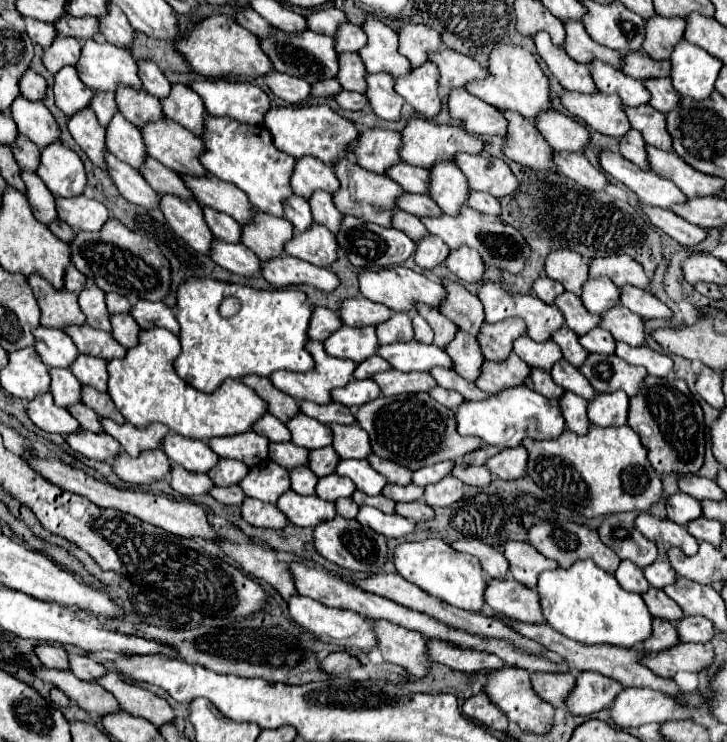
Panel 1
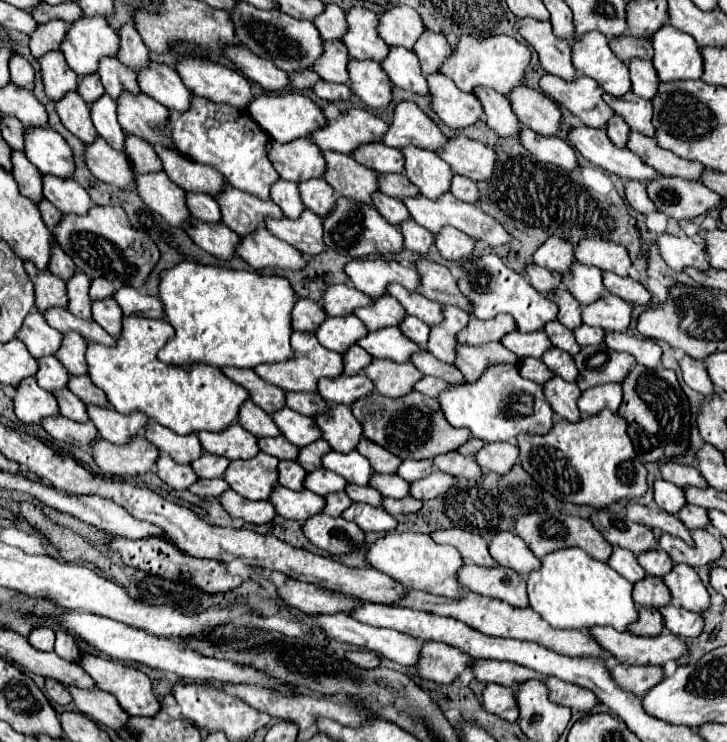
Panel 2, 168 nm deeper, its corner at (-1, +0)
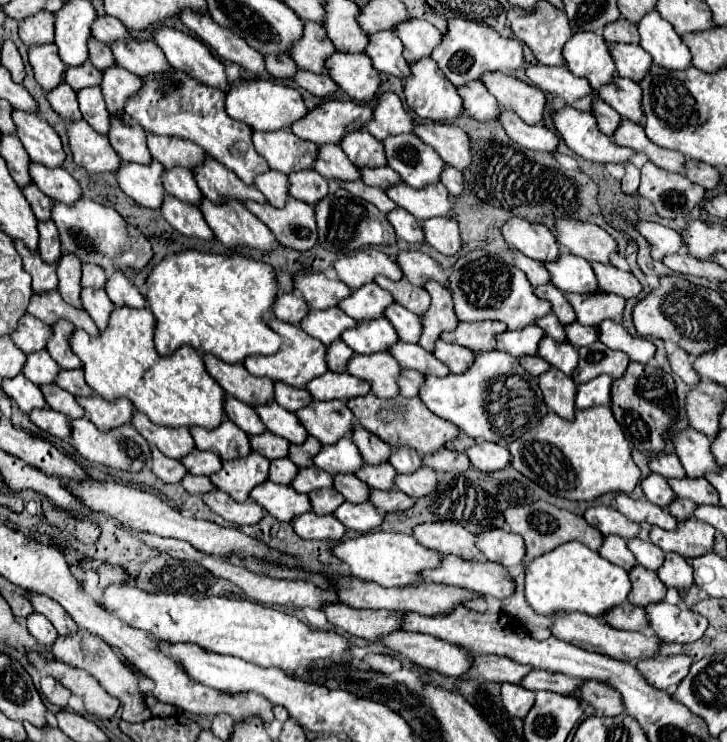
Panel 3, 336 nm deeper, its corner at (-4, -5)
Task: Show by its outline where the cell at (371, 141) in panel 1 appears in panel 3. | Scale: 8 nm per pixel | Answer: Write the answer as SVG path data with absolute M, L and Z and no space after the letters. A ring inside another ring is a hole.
M326 100L320 108L308 112L304 120L298 120L292 126L292 132L302 140L310 140L318 146L340 144L342 136L354 130L362 130L370 120L372 110L366 104L356 104L352 100Z

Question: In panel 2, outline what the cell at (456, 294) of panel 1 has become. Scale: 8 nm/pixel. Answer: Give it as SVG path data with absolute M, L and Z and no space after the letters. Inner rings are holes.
M417 259L415 269L419 271L419 287L417 293L425 295L431 301L437 301L441 305L457 305L463 307L465 311L471 311L471 303L457 291L457 279L449 273L445 265L427 261L427 259Z

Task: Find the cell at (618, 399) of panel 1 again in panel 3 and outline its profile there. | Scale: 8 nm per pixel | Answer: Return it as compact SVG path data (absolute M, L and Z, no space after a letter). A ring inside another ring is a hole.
M598 376L578 386L576 408L584 410L584 408L594 408L594 406L610 406L610 388L612 388L610 376Z

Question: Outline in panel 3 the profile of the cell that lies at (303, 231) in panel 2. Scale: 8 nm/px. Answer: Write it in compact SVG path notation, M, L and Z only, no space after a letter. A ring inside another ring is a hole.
M290 198L284 208L274 208L270 204L264 206L258 202L246 202L246 208L274 232L282 246L302 252L316 246L318 228L310 204Z

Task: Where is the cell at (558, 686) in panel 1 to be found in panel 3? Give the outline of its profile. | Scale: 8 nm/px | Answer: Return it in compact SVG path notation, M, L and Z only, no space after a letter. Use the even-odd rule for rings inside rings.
M584 682L576 696L580 696L582 700L586 700L596 712L600 712L602 716L618 716L622 714L622 700L618 696L616 690L608 688L606 684L598 684L598 682Z

